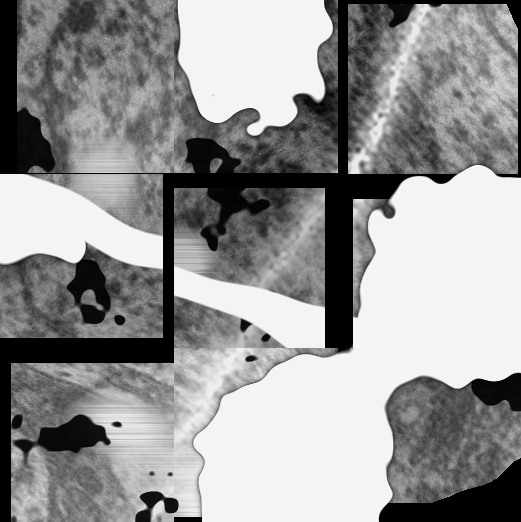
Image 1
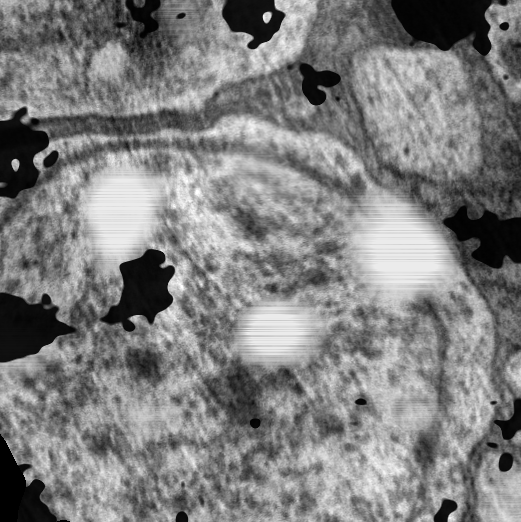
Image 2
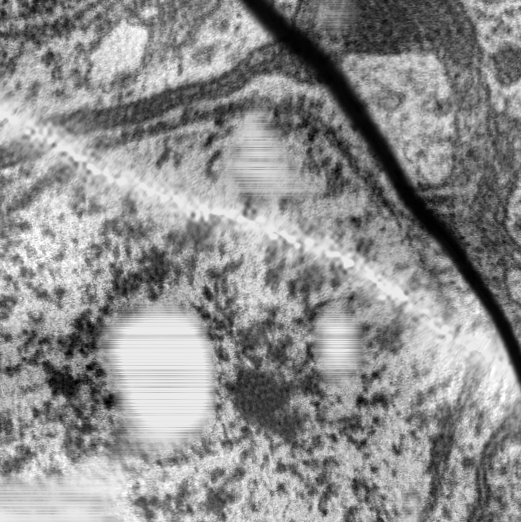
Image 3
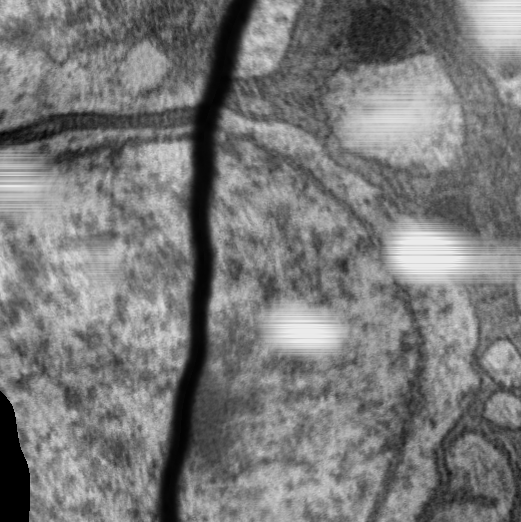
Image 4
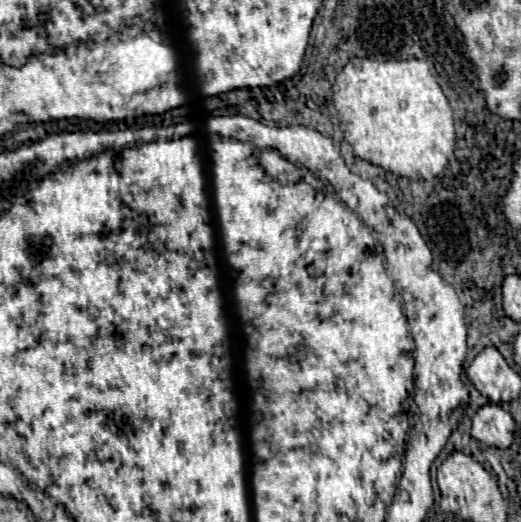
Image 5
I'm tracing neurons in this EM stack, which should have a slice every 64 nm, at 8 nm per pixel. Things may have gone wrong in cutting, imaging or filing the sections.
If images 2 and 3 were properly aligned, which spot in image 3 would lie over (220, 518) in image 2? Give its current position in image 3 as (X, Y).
(256, 511)

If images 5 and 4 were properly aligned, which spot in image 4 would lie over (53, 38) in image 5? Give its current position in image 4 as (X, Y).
(90, 36)

